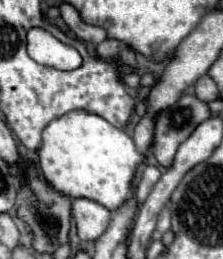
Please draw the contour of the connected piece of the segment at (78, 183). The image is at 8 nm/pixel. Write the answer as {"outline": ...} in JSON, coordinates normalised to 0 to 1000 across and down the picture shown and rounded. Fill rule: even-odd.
{"outline":[[[377,421],[314,429],[224,467],[188,506],[170,598],[179,653],[242,730],[305,761],[413,768],[493,815],[538,799],[592,753],[583,707],[637,622],[637,598],[610,583],[601,544],[565,506]]]}

